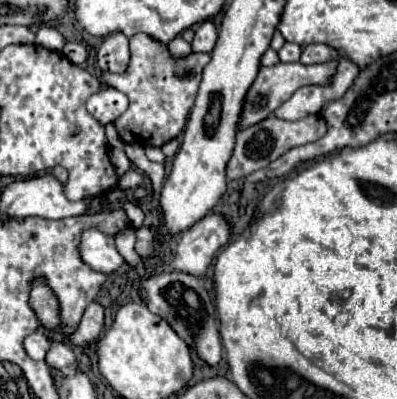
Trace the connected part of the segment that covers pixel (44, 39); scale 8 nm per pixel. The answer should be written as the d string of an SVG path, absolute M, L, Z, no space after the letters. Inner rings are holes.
M42 28L36 32L36 44L50 48L50 50L62 50L64 38L56 28Z

